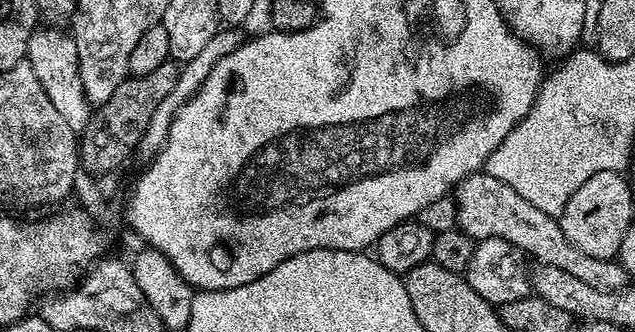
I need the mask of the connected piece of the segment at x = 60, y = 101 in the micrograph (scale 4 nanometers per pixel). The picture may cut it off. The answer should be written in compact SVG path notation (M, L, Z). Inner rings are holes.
M62 27L35 28L28 43L26 60L30 62L32 71L36 71L36 79L40 79L44 95L48 95L50 102L56 106L56 111L63 117L64 123L68 123L68 127L76 131L83 130L90 121L92 106L80 83L80 67L73 36Z

